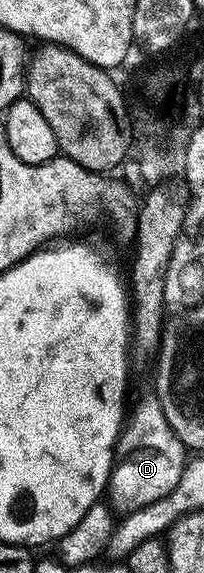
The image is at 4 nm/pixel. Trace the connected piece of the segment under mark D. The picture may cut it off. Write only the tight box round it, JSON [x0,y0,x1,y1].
[108,390,187,510]

